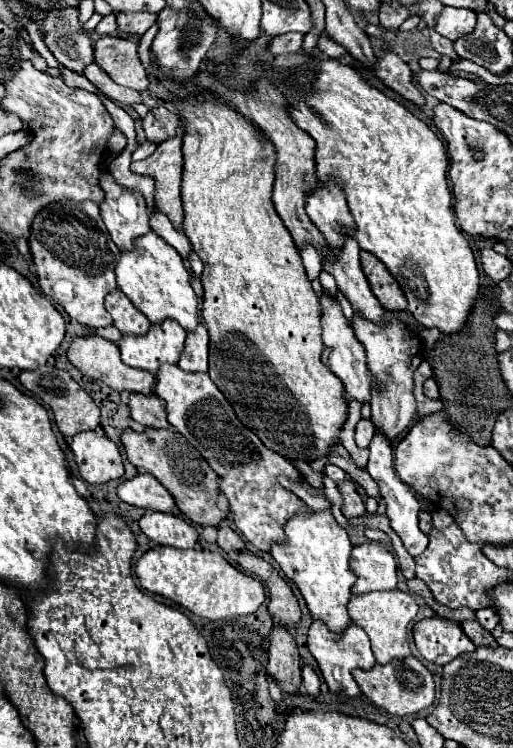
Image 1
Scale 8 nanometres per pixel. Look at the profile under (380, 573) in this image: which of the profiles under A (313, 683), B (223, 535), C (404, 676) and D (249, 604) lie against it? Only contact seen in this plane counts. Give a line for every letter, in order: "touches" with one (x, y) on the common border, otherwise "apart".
A: apart
B: apart
C: apart
D: apart

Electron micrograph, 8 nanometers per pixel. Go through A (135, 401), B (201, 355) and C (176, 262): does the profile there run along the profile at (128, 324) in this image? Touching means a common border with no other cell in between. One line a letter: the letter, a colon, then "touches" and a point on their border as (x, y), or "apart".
A: apart
B: apart
C: touches (134, 305)

